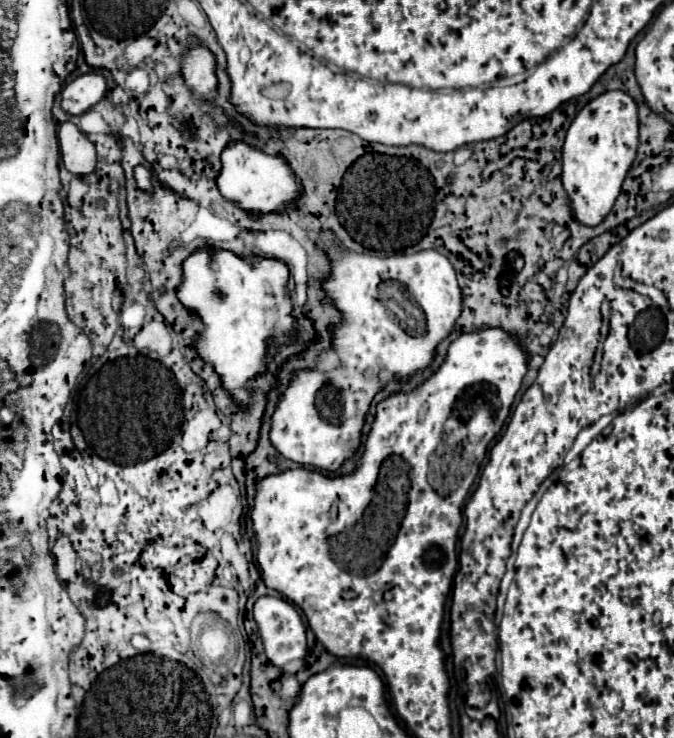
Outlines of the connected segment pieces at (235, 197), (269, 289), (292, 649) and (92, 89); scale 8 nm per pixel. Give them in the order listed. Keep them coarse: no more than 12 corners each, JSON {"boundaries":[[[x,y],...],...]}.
{"boundaries":[[[235,141],[217,187],[255,213],[299,195],[285,159]],[[203,245],[177,297],[231,401],[299,333],[281,259]],[[259,597],[253,617],[271,664],[307,655],[305,625],[281,597]],[[99,73],[65,85],[61,107],[83,115],[107,93]]]}

